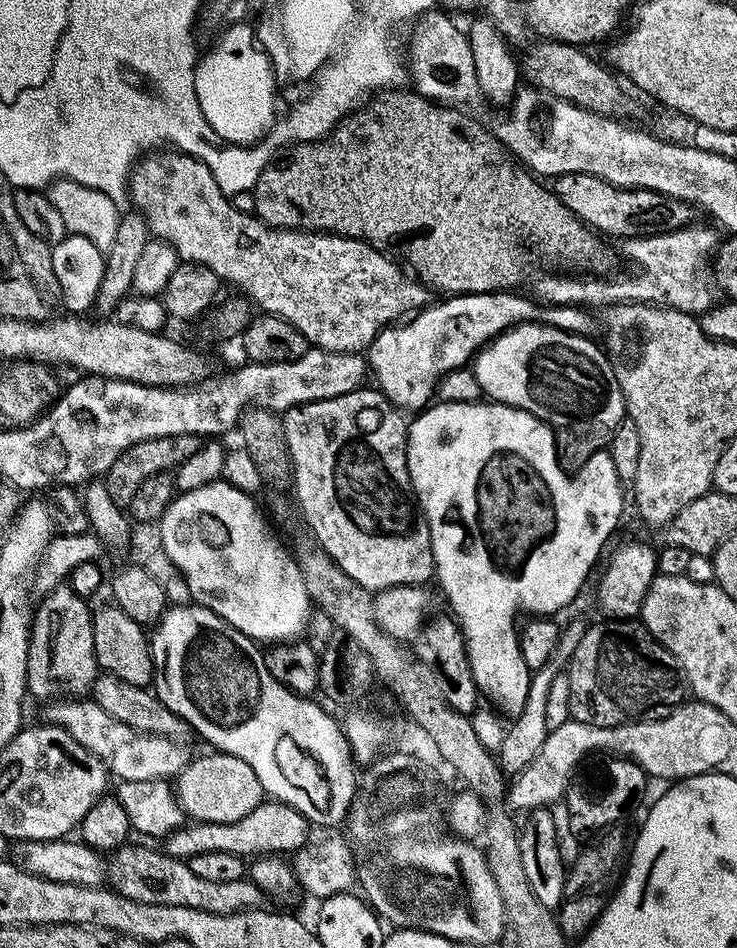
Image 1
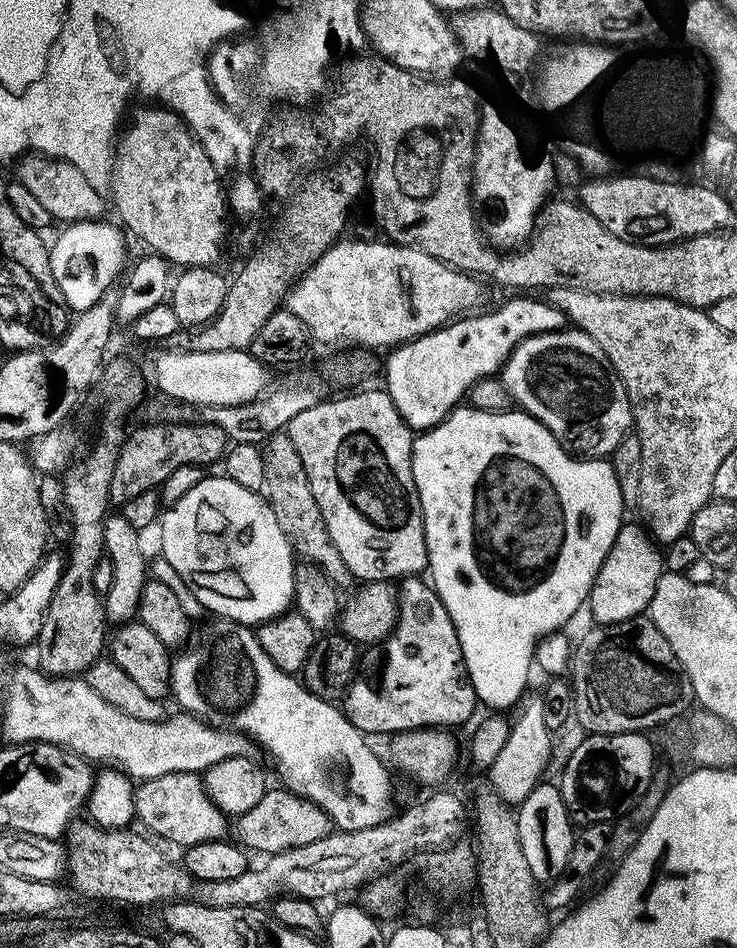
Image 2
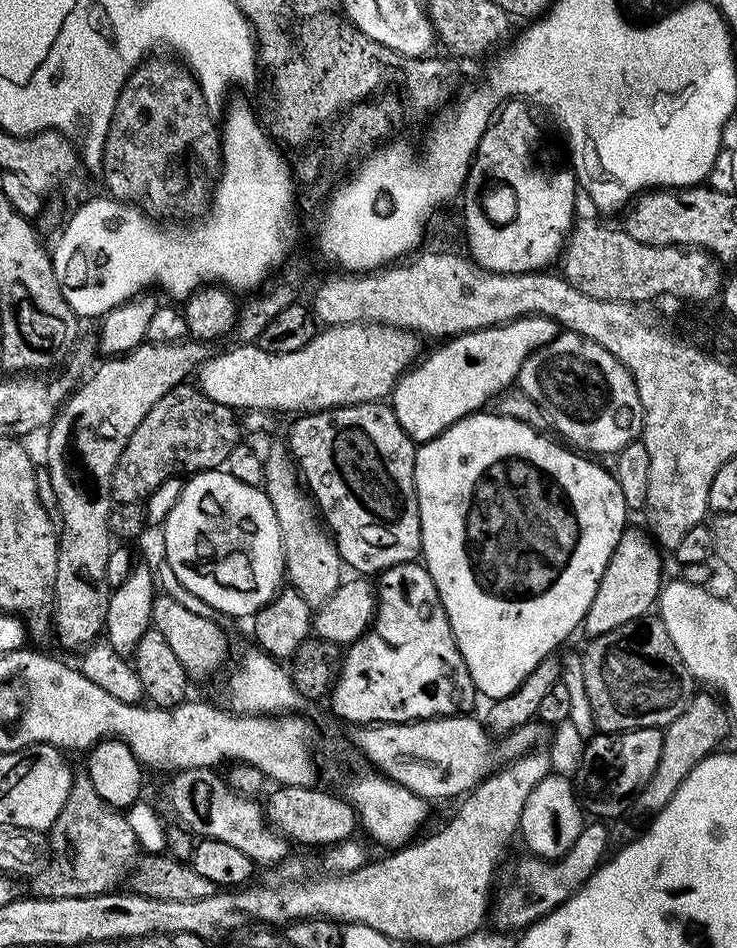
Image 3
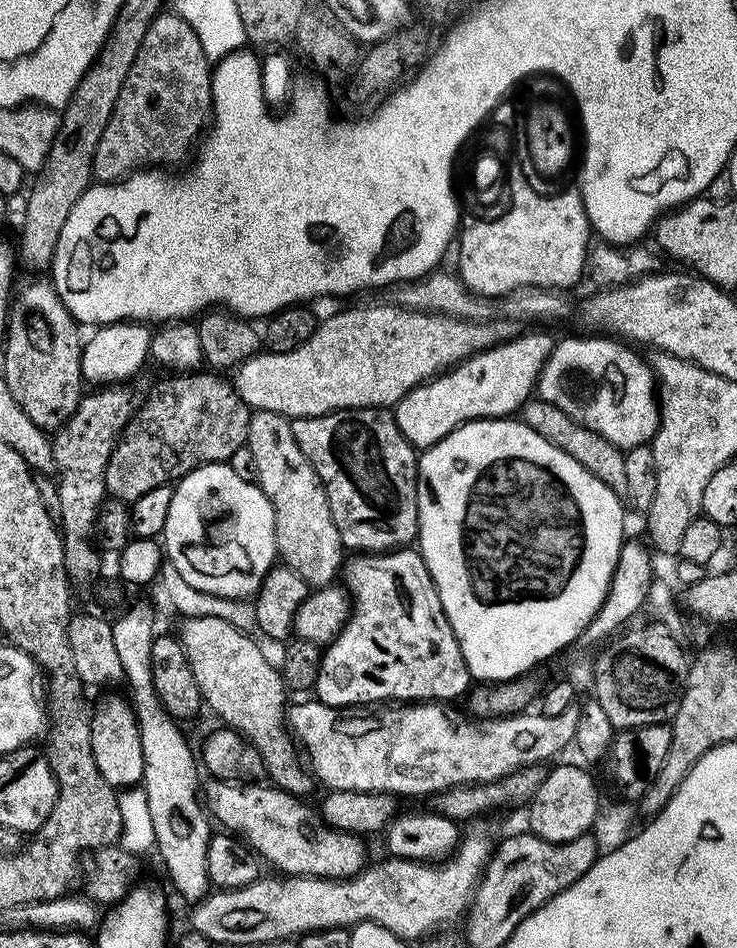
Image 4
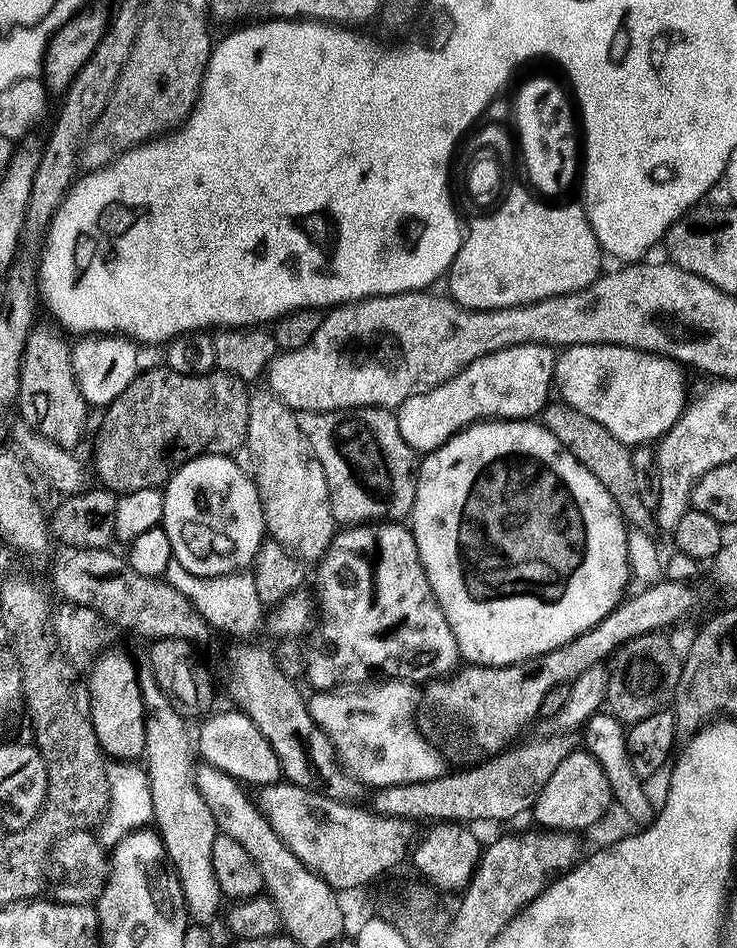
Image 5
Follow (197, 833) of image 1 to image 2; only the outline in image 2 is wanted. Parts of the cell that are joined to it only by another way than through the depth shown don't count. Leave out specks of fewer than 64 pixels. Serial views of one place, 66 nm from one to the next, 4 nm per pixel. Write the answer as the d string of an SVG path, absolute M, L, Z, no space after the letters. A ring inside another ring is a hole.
M272 786L267 789L265 796L259 799L253 809L235 821L234 832L235 828L240 835L239 843L245 849L253 853L256 851L271 854L306 846L310 842L318 842L318 838L326 838L328 833L333 831L334 825L332 819L314 802L289 792L283 786L277 786L277 788Z

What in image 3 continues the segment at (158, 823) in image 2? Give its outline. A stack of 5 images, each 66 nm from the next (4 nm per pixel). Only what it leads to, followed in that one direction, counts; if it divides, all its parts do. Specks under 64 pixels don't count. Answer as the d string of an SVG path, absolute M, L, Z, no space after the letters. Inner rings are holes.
M185 768L177 771L175 773L176 777L168 784L168 804L172 807L173 814L185 824L181 825L193 837L230 842L230 846L242 850L242 854L250 857L253 865L256 866L276 863L279 865L285 859L283 856L288 852L289 841L269 824L265 809L261 805L259 808L254 802L256 800L251 795L241 795L228 784L223 775L220 774L219 776L218 773L219 771L210 768Z

